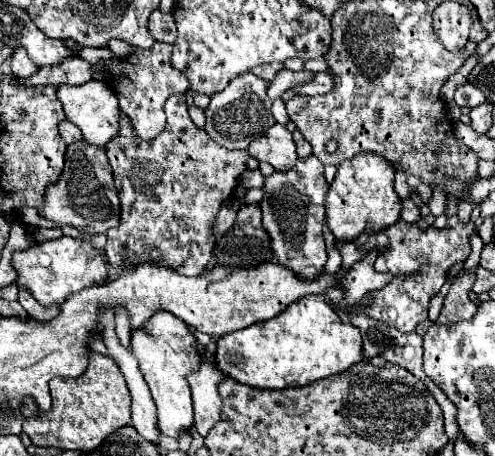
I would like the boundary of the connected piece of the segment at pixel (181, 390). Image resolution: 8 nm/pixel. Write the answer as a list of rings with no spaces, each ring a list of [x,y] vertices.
[[[160,312],[152,316],[148,320],[146,330],[148,334],[144,334],[144,330],[140,330],[140,334],[132,334],[132,354],[136,356],[142,376],[156,402],[158,428],[162,430],[162,434],[170,438],[180,438],[194,424],[192,398],[190,398],[190,386],[186,376],[200,368],[198,344],[190,328],[178,318],[174,318],[172,314]]]

